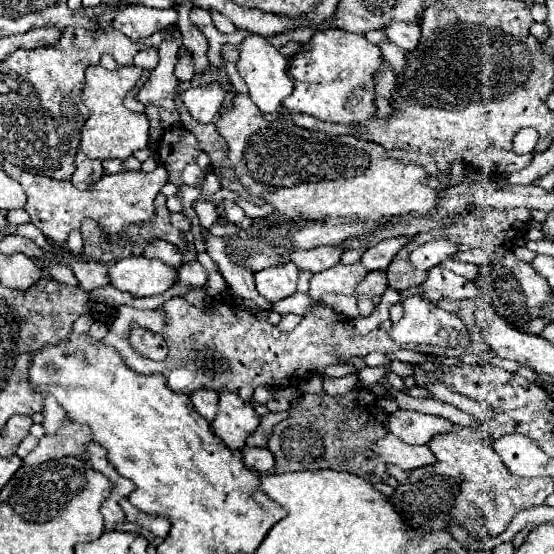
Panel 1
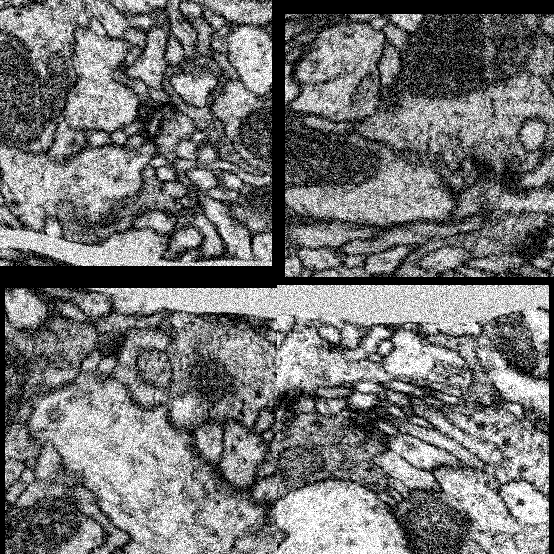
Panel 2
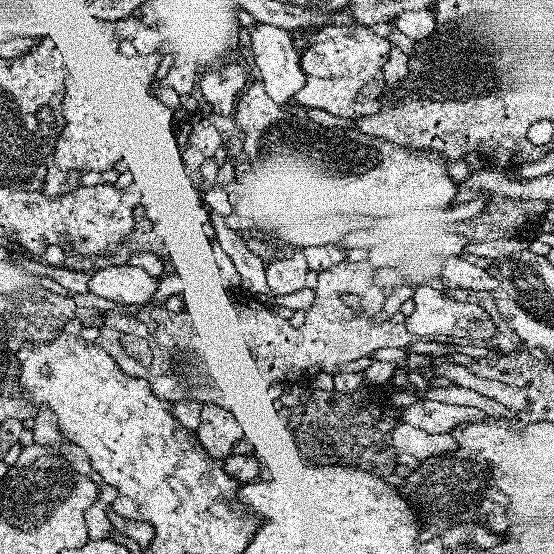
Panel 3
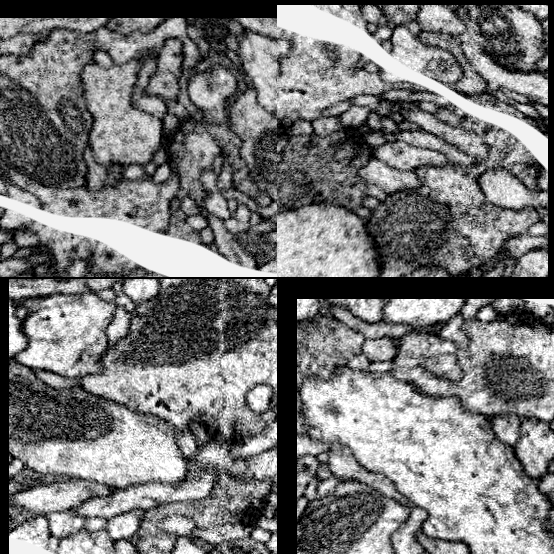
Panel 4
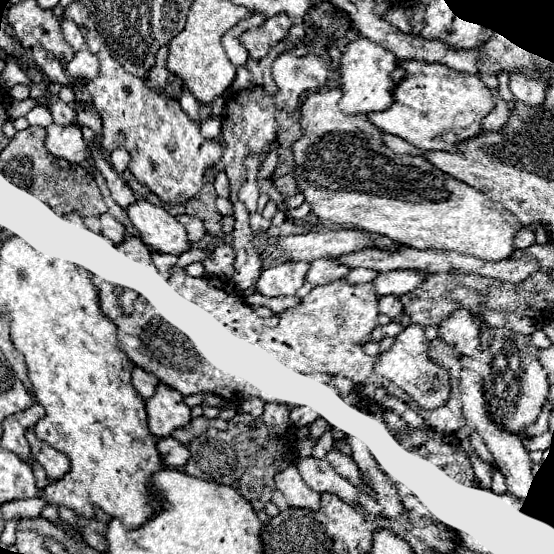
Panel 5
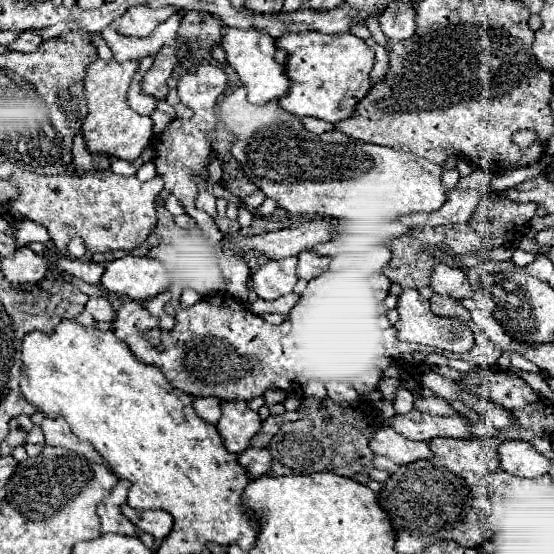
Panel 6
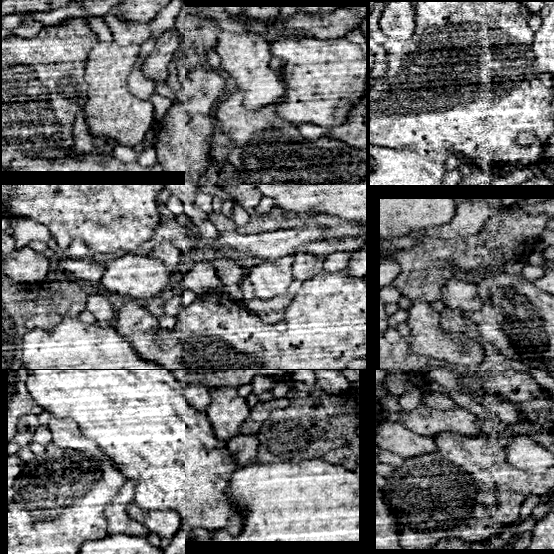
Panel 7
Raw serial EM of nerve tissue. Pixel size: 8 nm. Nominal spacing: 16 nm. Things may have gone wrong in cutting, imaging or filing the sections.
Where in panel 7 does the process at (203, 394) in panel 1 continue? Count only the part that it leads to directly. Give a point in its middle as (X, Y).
(198, 397)

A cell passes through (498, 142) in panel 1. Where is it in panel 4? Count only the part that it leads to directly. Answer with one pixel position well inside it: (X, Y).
(207, 333)

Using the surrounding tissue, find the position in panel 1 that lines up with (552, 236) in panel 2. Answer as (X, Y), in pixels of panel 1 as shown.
(535, 229)

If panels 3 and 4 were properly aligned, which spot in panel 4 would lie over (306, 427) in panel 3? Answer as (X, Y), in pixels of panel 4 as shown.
(282, 173)

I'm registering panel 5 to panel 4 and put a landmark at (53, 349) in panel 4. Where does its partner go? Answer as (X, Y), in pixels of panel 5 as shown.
(417, 119)

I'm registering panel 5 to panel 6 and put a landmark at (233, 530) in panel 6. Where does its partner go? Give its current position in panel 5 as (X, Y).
(124, 504)

